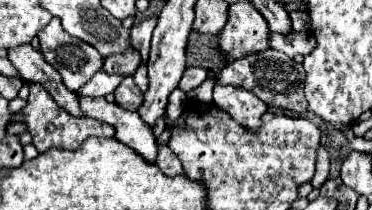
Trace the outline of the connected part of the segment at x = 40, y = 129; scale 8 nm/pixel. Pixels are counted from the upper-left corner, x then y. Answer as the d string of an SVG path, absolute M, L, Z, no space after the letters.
M29 82L29 98L27 98L27 106L21 110L25 114L25 124L29 126L29 134L33 136L33 146L39 152L45 152L49 148L65 148L65 150L75 150L79 148L89 136L99 136L99 138L113 138L115 136L115 128L111 124L105 124L101 120L93 120L93 118L75 118L69 112L65 112L63 108L59 108L53 98L49 96L49 92L35 82Z

